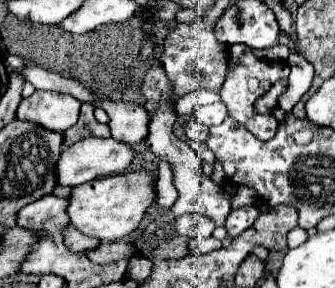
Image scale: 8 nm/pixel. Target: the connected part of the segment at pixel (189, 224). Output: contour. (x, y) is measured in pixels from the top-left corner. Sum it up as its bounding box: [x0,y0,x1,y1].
[176,213,214,239]

